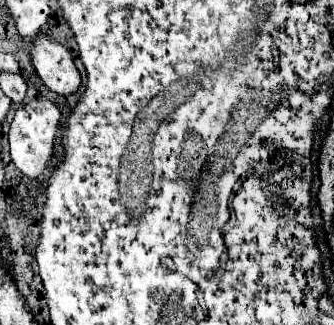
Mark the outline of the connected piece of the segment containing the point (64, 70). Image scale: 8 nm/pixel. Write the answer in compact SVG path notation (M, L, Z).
M38 36L32 46L32 64L42 82L56 94L70 96L80 88L80 72L72 62L72 54L58 42Z

